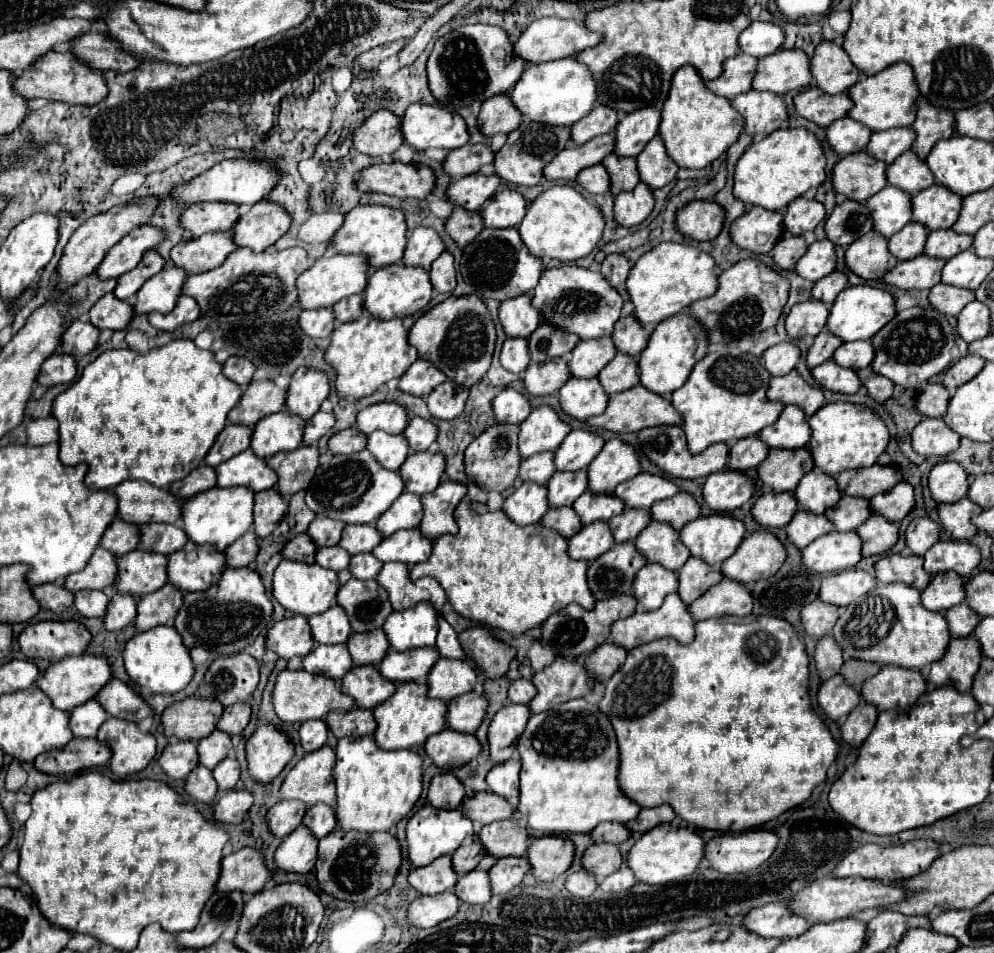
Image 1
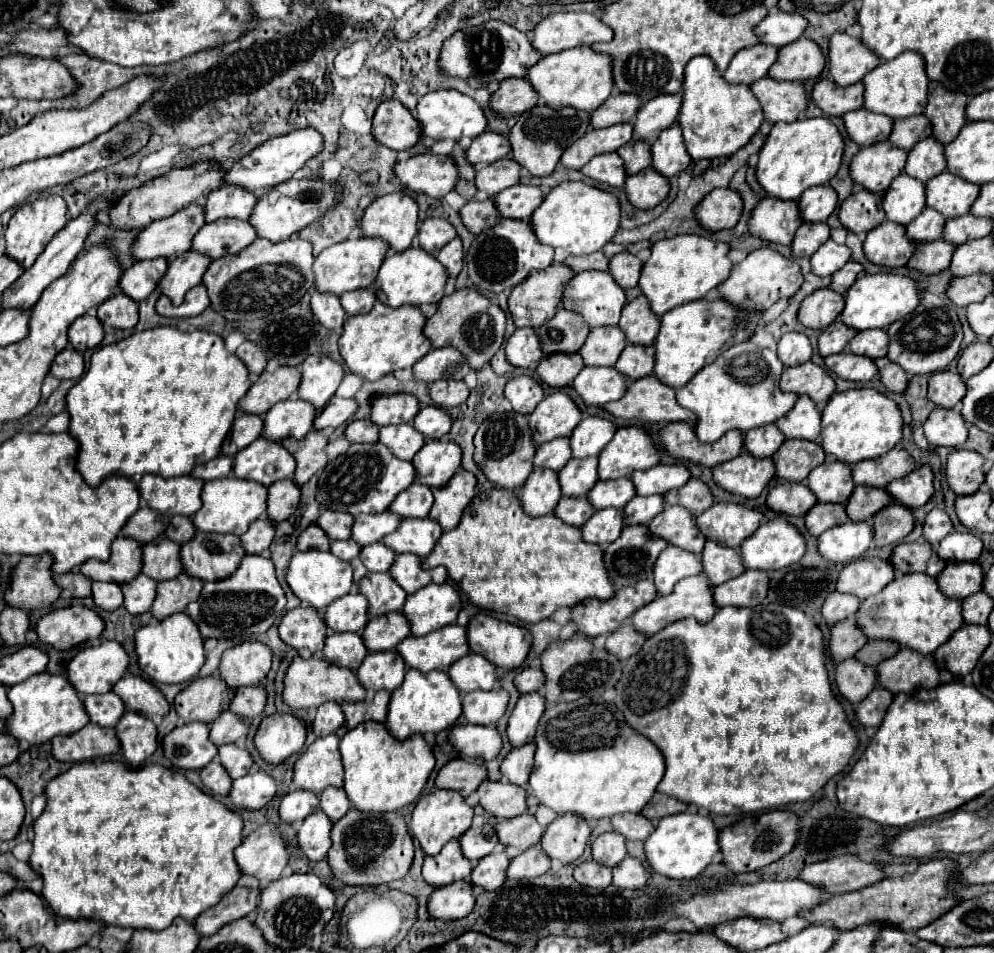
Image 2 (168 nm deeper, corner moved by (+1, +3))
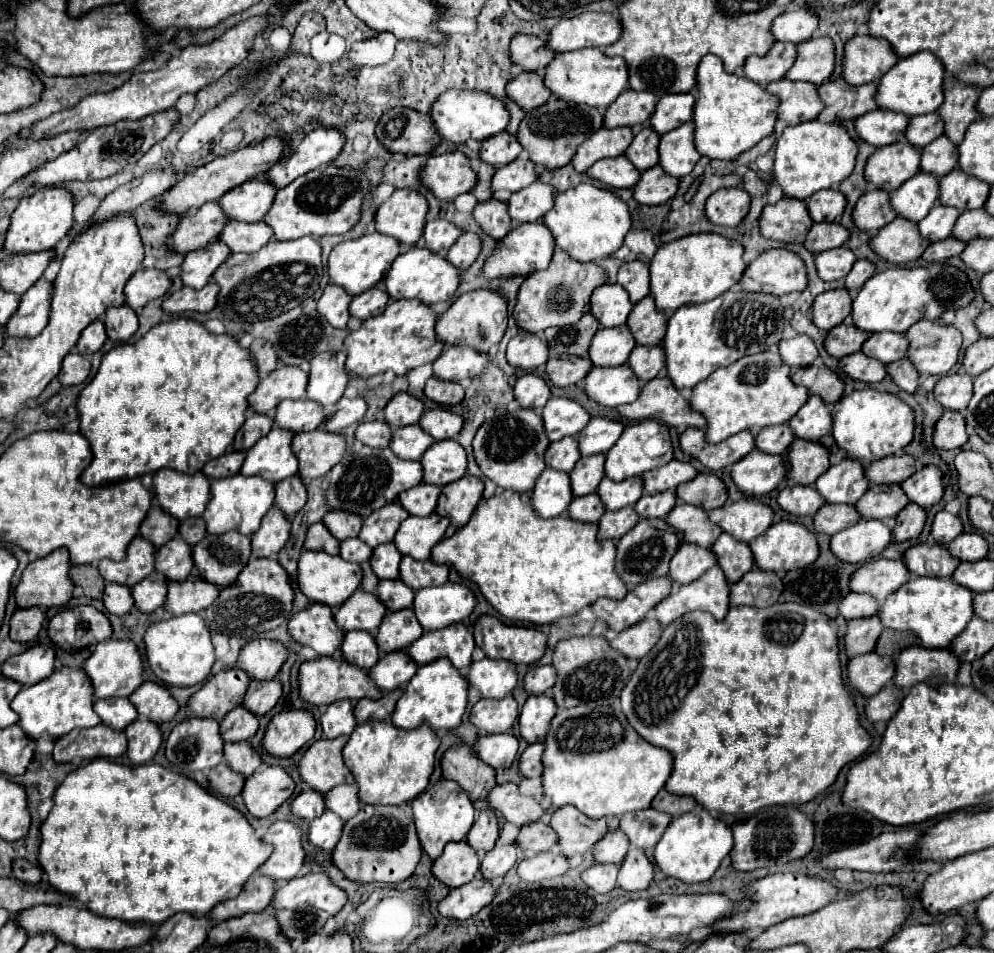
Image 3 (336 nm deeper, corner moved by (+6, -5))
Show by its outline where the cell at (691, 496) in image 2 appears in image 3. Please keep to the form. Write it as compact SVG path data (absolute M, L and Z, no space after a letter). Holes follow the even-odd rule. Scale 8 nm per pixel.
M699 473L693 481L679 485L677 497L683 503L699 505L703 509L717 509L727 501L725 483L713 473Z

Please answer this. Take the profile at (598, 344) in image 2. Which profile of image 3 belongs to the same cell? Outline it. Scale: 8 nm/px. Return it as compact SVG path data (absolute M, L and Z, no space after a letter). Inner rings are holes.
M619 325L619 327L611 327L611 329L603 327L593 337L593 343L589 349L589 359L593 361L595 367L623 365L623 363L627 363L635 345L637 343L627 325Z

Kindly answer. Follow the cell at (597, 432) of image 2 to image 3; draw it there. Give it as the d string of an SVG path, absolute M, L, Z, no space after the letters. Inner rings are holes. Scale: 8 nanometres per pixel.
M593 417L587 427L577 435L581 455L597 455L607 453L615 441L621 437L625 425L621 421Z

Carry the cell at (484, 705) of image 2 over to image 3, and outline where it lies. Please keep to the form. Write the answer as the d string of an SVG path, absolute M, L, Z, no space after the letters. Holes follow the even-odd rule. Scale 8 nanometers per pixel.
M481 699L471 711L471 723L481 733L503 733L513 727L519 717L517 701L505 699Z

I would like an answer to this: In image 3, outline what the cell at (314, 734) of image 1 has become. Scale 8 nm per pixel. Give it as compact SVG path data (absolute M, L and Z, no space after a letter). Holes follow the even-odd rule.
M335 701L327 707L327 711L321 715L321 727L323 737L335 739L339 735L351 735L357 727L355 715L353 715L353 701Z

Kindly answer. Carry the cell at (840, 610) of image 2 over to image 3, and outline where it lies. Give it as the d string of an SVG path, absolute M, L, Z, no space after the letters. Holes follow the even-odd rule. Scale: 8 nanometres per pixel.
M849 593L841 605L839 611L843 613L845 619L857 619L857 617L871 617L877 615L879 611L879 601L871 595L859 595L859 593Z

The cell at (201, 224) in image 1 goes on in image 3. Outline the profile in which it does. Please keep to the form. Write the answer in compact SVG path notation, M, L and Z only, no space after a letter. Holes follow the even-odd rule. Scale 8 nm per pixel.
M249 179L239 187L227 191L219 203L231 219L253 223L261 221L269 213L275 193L275 185L267 179Z

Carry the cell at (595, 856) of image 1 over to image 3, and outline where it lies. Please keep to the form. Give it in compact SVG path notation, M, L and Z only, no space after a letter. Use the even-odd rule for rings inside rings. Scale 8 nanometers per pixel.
M617 829L617 831L607 833L601 841L595 843L593 857L597 863L617 863L619 865L623 857L627 855L627 847L629 847L627 835L621 829Z

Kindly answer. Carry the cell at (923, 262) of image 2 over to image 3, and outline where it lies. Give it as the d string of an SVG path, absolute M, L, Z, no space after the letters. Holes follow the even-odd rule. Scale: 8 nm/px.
M947 237L943 241L935 241L927 247L927 251L923 253L923 259L925 261L943 261L943 259L949 259L949 257L955 257L955 255L961 255L961 251L965 249L967 243L955 239L955 237Z

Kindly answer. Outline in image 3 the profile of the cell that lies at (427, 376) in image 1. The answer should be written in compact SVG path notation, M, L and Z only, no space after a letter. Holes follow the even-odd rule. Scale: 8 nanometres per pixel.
M451 345L433 363L433 375L443 381L461 381L467 377L477 377L489 363L487 353L479 353L467 345Z

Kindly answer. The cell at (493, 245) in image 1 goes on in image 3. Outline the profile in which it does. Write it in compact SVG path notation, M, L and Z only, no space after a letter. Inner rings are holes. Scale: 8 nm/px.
M543 221L537 223L519 223L515 229L507 233L505 239L499 241L493 255L485 261L483 277L511 277L511 275L529 275L533 271L545 269L553 257L555 239L551 237L551 231L543 225Z

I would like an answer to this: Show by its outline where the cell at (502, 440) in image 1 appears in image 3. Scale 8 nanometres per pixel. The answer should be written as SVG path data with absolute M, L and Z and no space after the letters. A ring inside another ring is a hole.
M497 409L493 417L485 419L485 423L479 427L473 439L473 449L481 471L501 489L531 491L539 473L547 467L545 451L549 443L551 441L547 441L547 435L543 433L543 419L539 413L527 409Z

